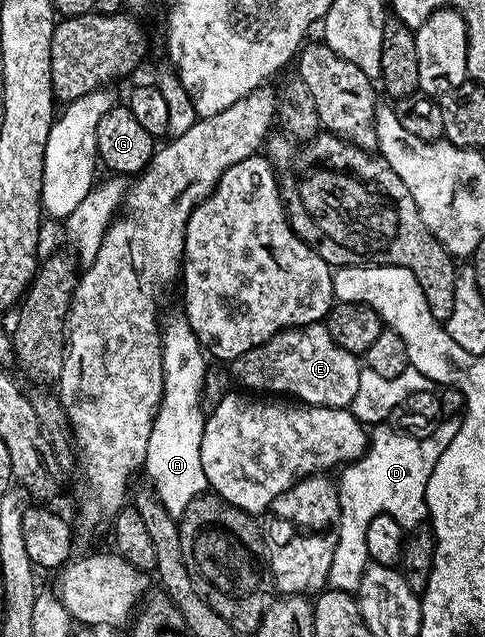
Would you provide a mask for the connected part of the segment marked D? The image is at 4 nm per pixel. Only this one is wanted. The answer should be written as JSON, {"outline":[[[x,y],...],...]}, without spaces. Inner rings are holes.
{"outline":[[[461,416],[445,417],[432,436],[420,439],[403,434],[387,422],[369,430],[366,452],[357,463],[343,466],[339,472],[340,477],[336,479],[341,519],[327,581],[331,588],[342,592],[357,592],[363,571],[370,563],[367,555],[367,531],[369,523],[376,515],[389,514],[406,531],[427,520],[428,481],[440,461],[440,456],[448,449],[461,426]]]}

